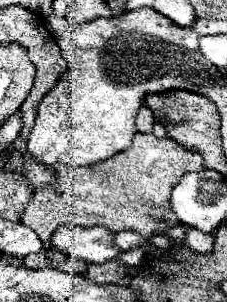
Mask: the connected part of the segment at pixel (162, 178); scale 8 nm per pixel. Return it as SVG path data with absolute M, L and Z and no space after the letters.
M137 133L133 145L99 165L73 167L73 165L53 165L59 173L59 181L35 193L31 205L25 209L21 221L31 227L43 243L49 241L51 233L63 223L73 223L81 227L103 225L113 233L119 229L135 229L139 235L149 239L155 233L169 231L179 223L171 211L171 191L179 179L189 171L203 171L203 155L179 145L175 139L157 139L155 135Z

